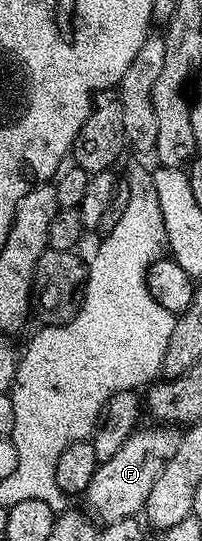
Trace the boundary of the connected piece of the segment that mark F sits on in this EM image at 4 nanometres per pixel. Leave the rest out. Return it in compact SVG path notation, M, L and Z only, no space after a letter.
M143 426L134 432L121 446L121 450L117 450L117 454L109 458L109 462L100 464L99 469L93 474L93 482L89 482L85 493L85 501L87 500L88 504L86 507L100 521L103 519L104 525L138 517L147 507L149 490L153 490L153 482L157 482L169 458L177 454L177 446L181 439L180 433L171 426L151 427L155 428Z

